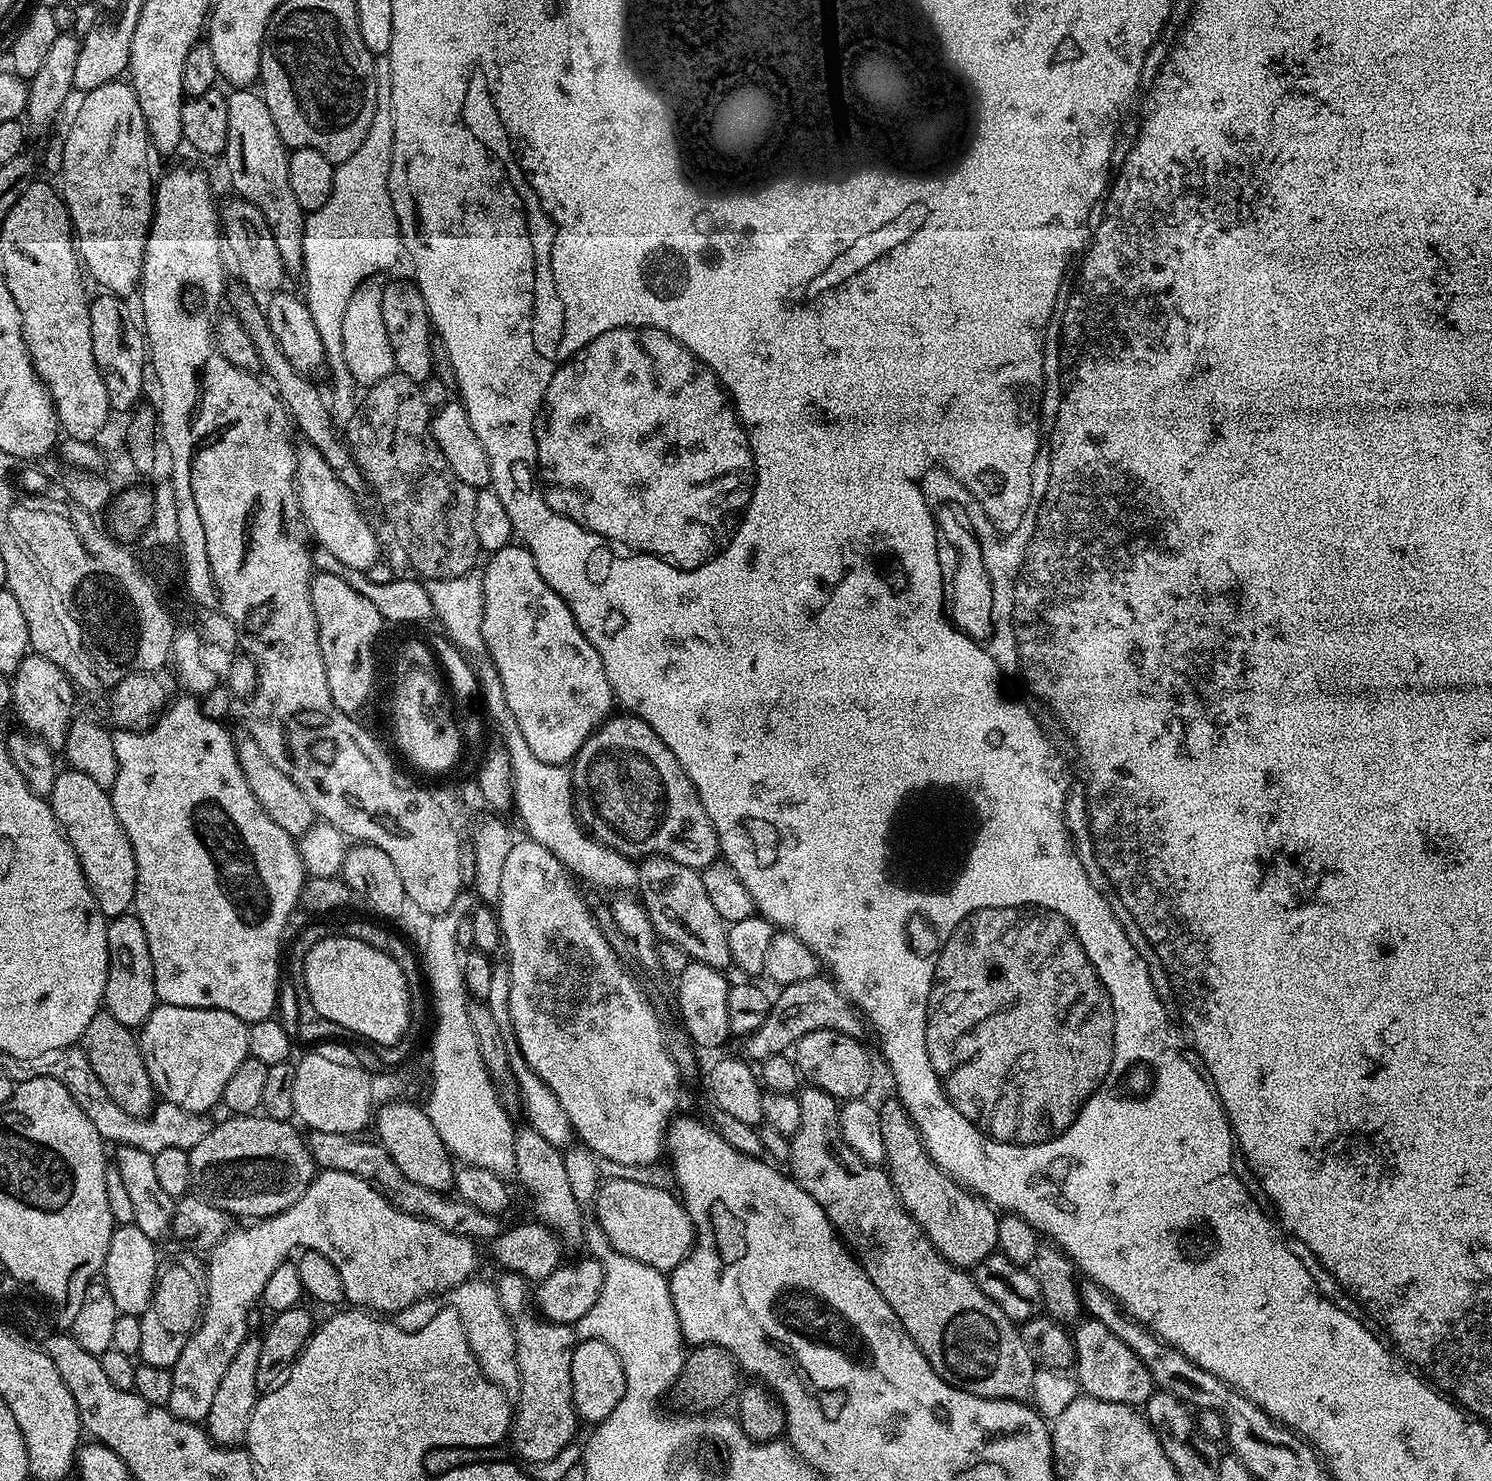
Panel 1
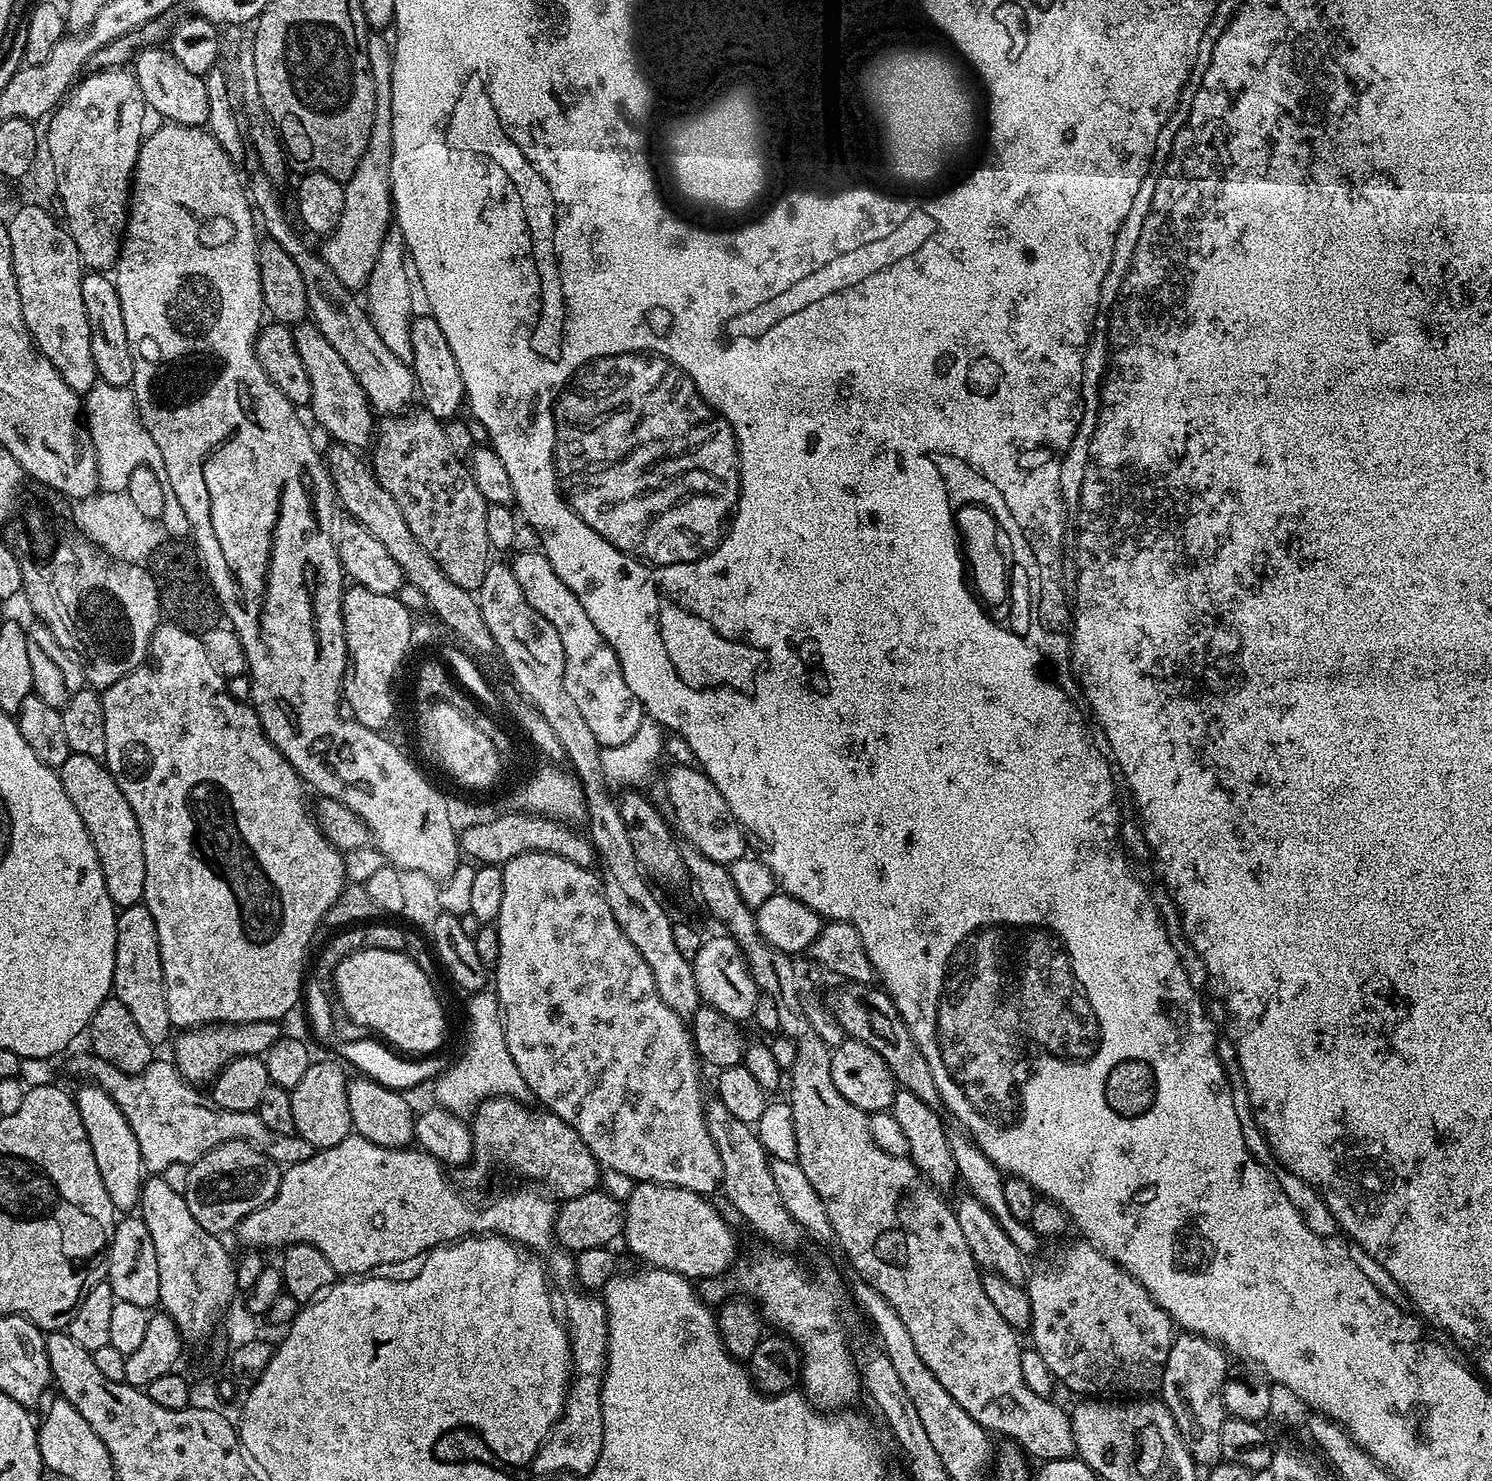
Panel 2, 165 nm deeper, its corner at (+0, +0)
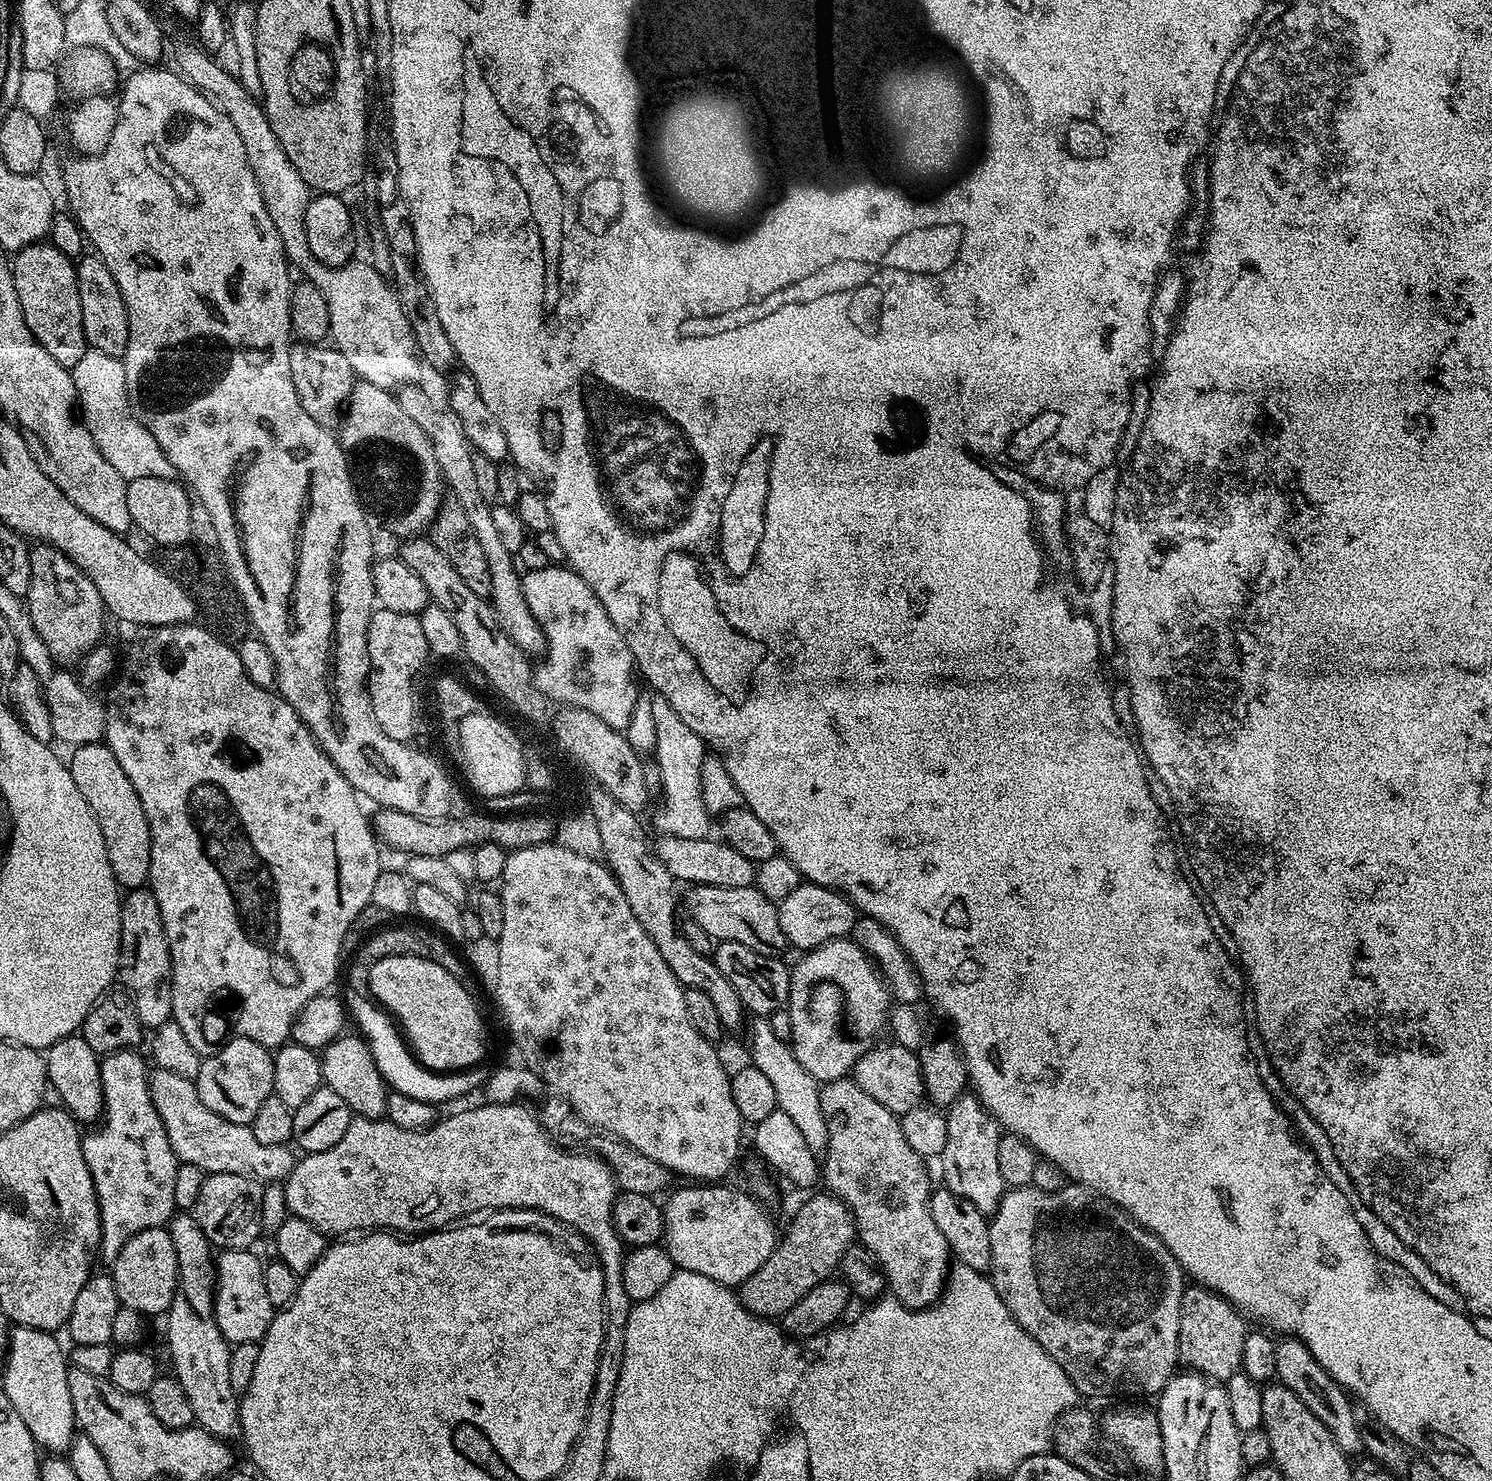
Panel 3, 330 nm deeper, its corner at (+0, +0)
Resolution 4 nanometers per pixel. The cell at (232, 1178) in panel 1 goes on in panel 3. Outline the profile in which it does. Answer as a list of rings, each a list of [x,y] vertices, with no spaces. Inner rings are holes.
[[[209,1172],[202,1182],[202,1191],[194,1215],[208,1243],[220,1250],[248,1250],[256,1239],[261,1239],[259,1227],[253,1226],[260,1219],[260,1207],[264,1189],[258,1180],[242,1178],[242,1174]],[[252,1224],[253,1228],[248,1228]]]

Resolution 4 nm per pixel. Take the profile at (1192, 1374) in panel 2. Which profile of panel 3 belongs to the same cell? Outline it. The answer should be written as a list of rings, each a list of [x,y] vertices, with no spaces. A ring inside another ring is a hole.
[[[1203,1286],[1185,1287],[1180,1307],[1178,1322],[1179,1359],[1184,1360],[1191,1371],[1208,1377],[1210,1380],[1223,1382],[1235,1372],[1241,1371],[1242,1346],[1250,1331],[1244,1325],[1245,1317],[1239,1308],[1235,1308],[1224,1296],[1211,1292]]]

